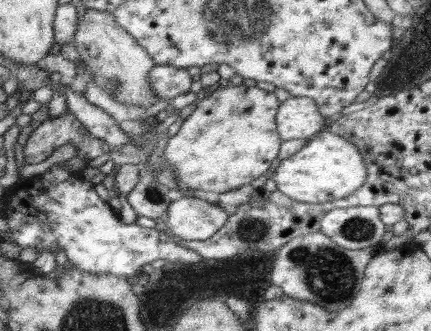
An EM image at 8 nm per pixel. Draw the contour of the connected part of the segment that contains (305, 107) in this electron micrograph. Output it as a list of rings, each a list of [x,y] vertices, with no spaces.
[[[289,97],[276,114],[277,132],[282,141],[308,142],[325,130],[327,122],[316,102],[306,97]]]

